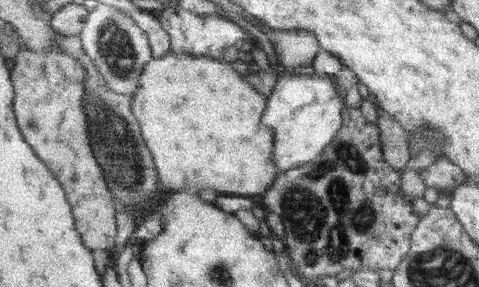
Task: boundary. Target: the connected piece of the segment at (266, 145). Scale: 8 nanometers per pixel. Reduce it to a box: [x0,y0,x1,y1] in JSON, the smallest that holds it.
[133,51,280,196]

